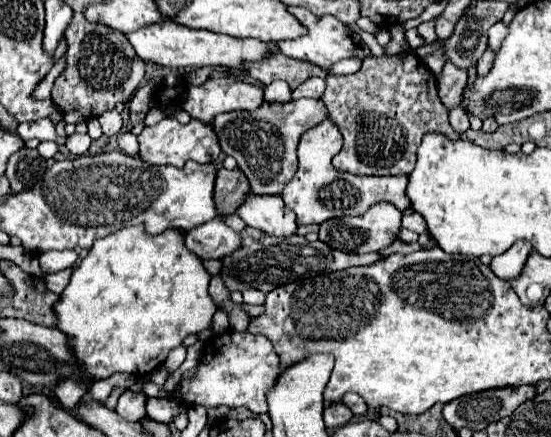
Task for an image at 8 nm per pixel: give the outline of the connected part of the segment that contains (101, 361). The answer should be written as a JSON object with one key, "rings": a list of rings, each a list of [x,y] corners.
{"rings":[[[129,226],[129,228],[123,228],[123,230],[115,232],[115,234],[109,234],[109,236],[105,236],[105,238],[95,240],[93,248],[91,248],[89,254],[81,260],[79,268],[73,270],[71,282],[69,282],[67,288],[63,290],[57,306],[53,306],[53,310],[57,312],[57,328],[59,328],[61,332],[65,332],[67,338],[71,338],[71,346],[73,346],[75,358],[85,366],[85,372],[87,372],[87,382],[81,382],[81,376],[75,376],[75,374],[73,374],[73,376],[67,376],[65,380],[61,380],[61,384],[55,384],[55,386],[53,386],[53,398],[57,400],[57,404],[59,404],[61,408],[65,408],[65,410],[75,408],[75,406],[79,404],[79,400],[87,394],[89,384],[93,384],[95,380],[101,380],[101,378],[109,378],[109,376],[115,374],[115,372],[125,372],[125,374],[135,374],[135,376],[141,374],[141,376],[145,376],[145,374],[153,372],[155,368],[159,368],[159,366],[165,362],[167,354],[169,354],[173,348],[177,348],[189,334],[197,334],[197,332],[209,328],[209,326],[211,326],[211,318],[213,318],[213,314],[217,312],[217,306],[215,306],[215,302],[211,300],[211,296],[209,296],[209,292],[207,292],[209,280],[211,280],[211,274],[203,268],[201,260],[183,246],[183,234],[177,232],[177,230],[165,230],[165,232],[159,234],[159,236],[151,236],[151,234],[147,234],[147,232],[143,230],[143,226]]]}

